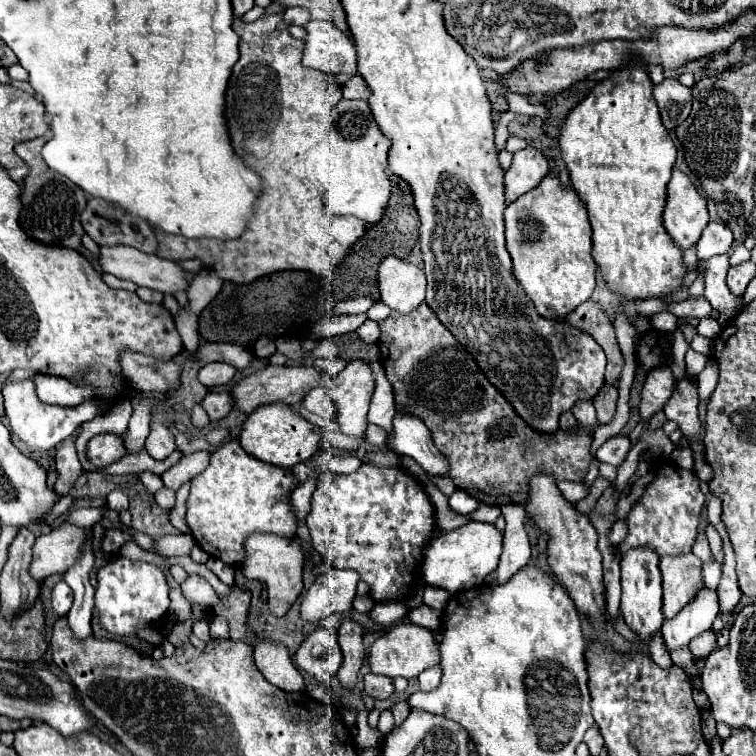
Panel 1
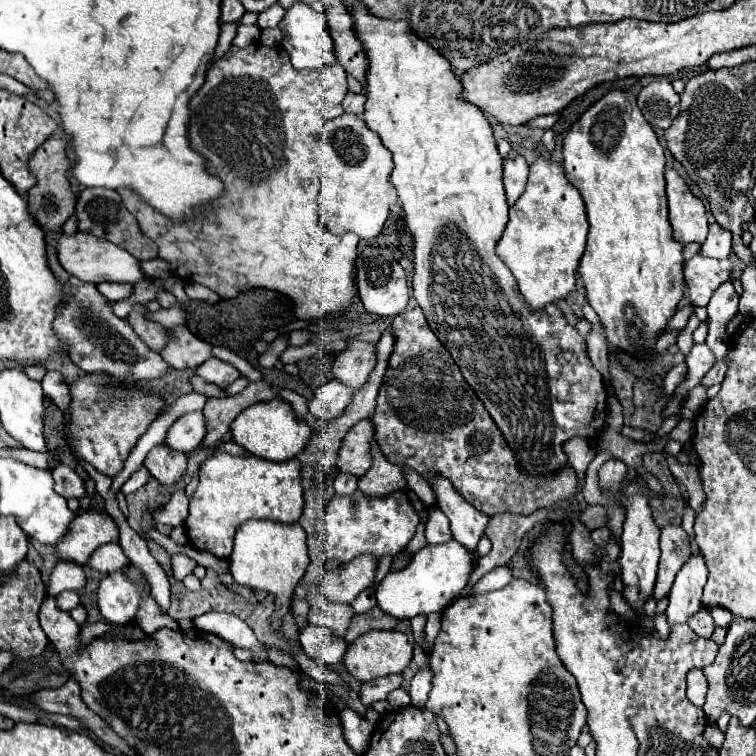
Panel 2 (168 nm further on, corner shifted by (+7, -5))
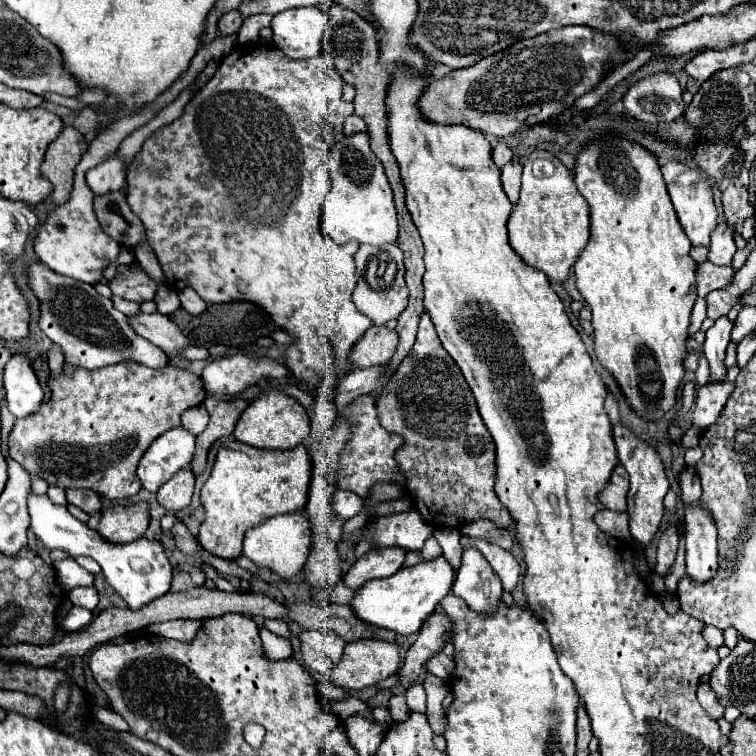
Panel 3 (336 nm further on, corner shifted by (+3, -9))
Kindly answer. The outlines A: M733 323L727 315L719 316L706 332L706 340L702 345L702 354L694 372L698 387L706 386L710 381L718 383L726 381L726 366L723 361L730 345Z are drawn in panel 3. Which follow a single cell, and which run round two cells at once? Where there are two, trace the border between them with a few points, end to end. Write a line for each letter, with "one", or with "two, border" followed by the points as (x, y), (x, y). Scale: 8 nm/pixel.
A: two, border (702, 354), (708, 363), (709, 378), (711, 380)

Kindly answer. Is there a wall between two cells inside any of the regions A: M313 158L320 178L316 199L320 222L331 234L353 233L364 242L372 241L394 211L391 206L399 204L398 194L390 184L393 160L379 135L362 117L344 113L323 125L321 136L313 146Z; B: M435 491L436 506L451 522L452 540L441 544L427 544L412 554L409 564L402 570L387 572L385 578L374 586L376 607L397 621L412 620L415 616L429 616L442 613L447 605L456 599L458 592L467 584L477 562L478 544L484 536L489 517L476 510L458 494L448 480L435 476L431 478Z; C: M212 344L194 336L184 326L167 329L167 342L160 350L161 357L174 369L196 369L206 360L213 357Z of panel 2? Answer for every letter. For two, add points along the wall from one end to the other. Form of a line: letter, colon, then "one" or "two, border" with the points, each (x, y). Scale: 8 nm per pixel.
A: one
B: two, border (452, 539), (458, 541), (466, 549), (475, 565)
C: one

